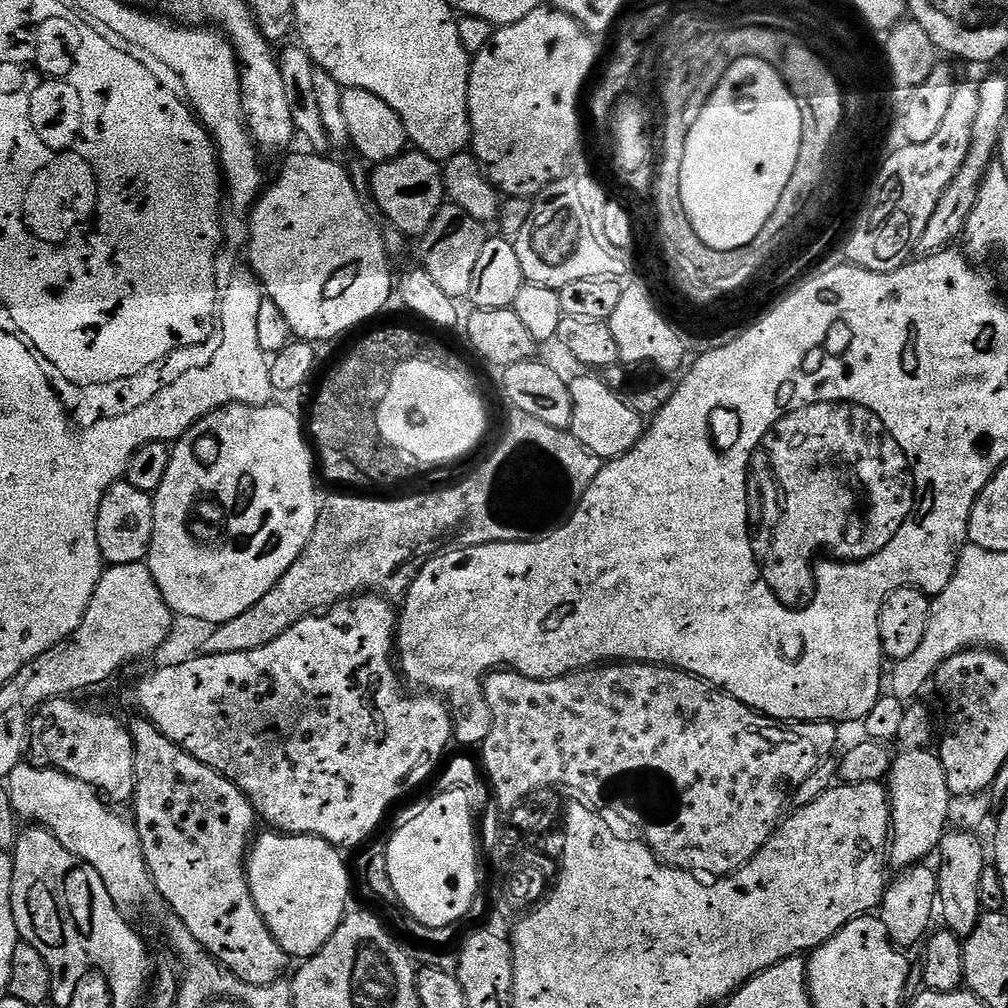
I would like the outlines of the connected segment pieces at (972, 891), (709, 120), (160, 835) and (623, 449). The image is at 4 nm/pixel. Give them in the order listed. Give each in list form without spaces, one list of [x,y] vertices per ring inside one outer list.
[[[948,830],[944,839],[940,842],[938,857],[940,856],[940,868],[938,867],[938,879],[940,882],[940,894],[938,897],[938,916],[944,919],[943,927],[949,932],[961,938],[974,934],[974,926],[978,926],[982,909],[978,898],[978,882],[982,882],[982,870],[986,863],[984,848],[980,845],[977,833],[972,830]]]
[[[744,56],[736,60],[725,76],[719,82],[717,88],[710,94],[709,101],[702,107],[701,114],[698,115],[698,122],[688,128],[688,135],[684,139],[684,157],[682,158],[681,168],[681,200],[685,206],[686,214],[689,215],[690,225],[698,238],[716,253],[736,254],[741,250],[747,249],[758,238],[759,232],[766,226],[767,219],[774,212],[778,200],[782,197],[782,192],[790,182],[790,174],[797,165],[798,152],[802,145],[802,110],[798,110],[798,102],[794,94],[784,81],[781,69],[770,64],[767,59],[760,59],[757,56]]]
[[[137,718],[133,724],[130,724],[130,731],[132,733],[132,745],[136,751],[134,754],[136,793],[132,796],[130,808],[136,811],[134,823],[138,830],[142,854],[146,858],[146,866],[154,878],[154,886],[158,890],[158,894],[162,894],[162,898],[171,906],[174,914],[178,914],[178,918],[182,918],[182,922],[186,922],[186,930],[190,930],[190,934],[194,934],[194,938],[198,942],[202,942],[204,949],[206,949],[212,957],[220,961],[220,963],[225,964],[239,980],[260,985],[274,983],[276,980],[281,979],[281,977],[285,975],[284,971],[287,970],[288,964],[290,964],[290,958],[284,953],[282,946],[278,946],[274,934],[270,934],[270,930],[266,926],[266,922],[262,918],[258,906],[254,906],[254,898],[250,894],[250,886],[248,885],[246,857],[250,851],[250,845],[254,840],[252,823],[257,823],[258,820],[256,812],[252,809],[251,802],[237,784],[230,783],[226,777],[215,772],[210,766],[198,762],[198,758],[194,758],[185,748],[180,748],[170,738],[163,736],[148,720]]]
[[[584,374],[588,376],[571,377],[568,389],[572,399],[572,422],[570,431],[586,450],[600,456],[601,461],[615,460],[616,457],[626,454],[640,440],[646,427],[645,421],[628,404],[627,399],[621,393],[615,392],[599,375]]]

